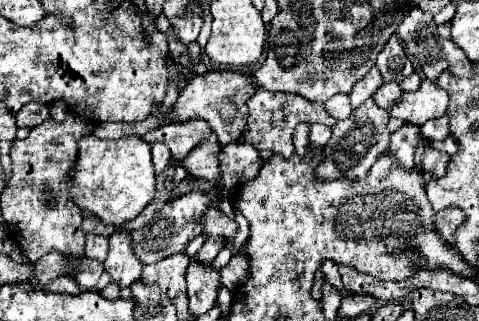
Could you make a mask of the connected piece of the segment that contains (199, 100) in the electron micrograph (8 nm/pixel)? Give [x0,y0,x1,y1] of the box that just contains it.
[151,72,255,147]

